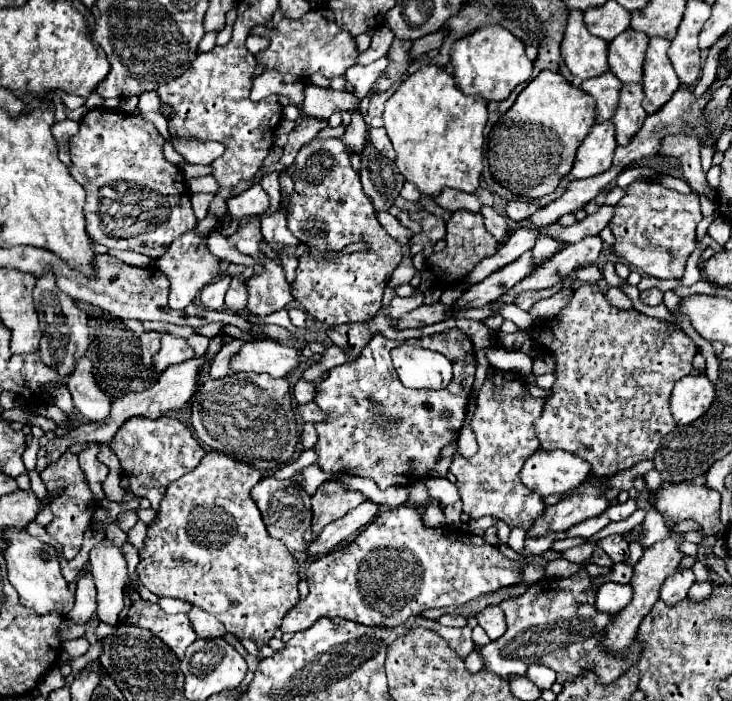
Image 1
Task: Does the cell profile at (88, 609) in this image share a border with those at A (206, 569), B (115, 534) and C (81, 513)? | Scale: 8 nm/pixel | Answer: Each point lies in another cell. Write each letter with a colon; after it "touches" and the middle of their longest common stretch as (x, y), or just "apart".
A: apart
B: apart
C: apart

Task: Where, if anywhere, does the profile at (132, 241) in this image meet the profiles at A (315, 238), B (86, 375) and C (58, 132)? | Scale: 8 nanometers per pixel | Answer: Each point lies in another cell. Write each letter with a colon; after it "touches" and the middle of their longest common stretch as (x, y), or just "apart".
A: apart
B: apart
C: touches (71, 136)

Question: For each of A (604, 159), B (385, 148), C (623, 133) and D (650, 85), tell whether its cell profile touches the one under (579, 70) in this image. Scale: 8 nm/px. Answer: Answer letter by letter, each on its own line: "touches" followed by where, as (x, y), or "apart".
A: apart
B: apart
C: apart
D: apart

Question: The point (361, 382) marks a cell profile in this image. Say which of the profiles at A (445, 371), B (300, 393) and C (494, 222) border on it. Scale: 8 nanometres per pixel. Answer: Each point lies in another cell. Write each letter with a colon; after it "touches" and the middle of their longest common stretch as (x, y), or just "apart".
A: touches (423, 387)
B: touches (315, 392)
C: apart

